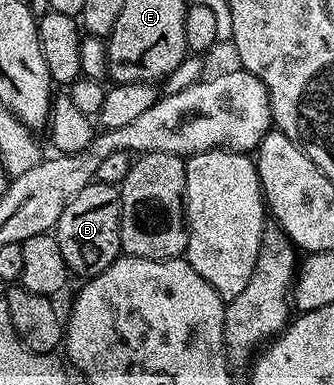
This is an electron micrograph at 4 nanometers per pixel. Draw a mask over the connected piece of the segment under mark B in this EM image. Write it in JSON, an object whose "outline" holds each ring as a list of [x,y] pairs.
{"outline":[[[100,181],[89,183],[67,202],[61,219],[55,224],[53,236],[65,255],[65,263],[72,274],[79,279],[95,277],[109,267],[121,255],[119,244],[119,189]]]}

